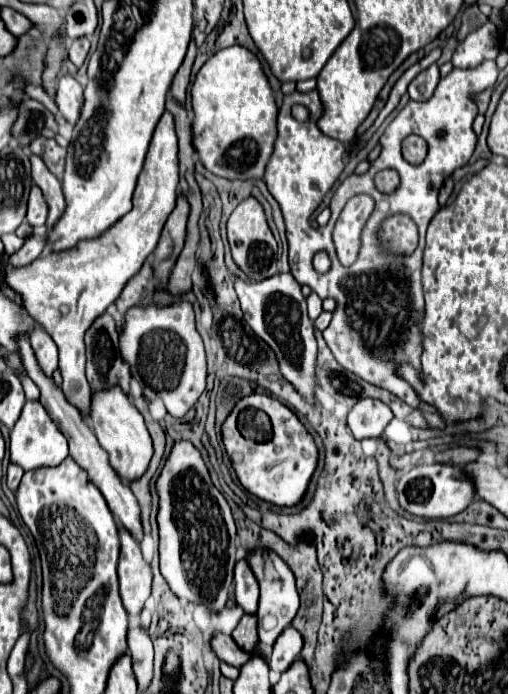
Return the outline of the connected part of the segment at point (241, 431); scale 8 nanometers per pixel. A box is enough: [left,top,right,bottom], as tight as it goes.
[221,394,317,506]

